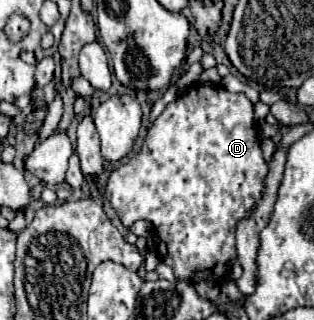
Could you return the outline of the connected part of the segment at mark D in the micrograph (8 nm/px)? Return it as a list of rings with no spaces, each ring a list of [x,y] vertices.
[[[195,84],[185,96],[181,96],[175,102],[165,106],[165,110],[157,116],[157,120],[149,128],[139,154],[133,156],[127,164],[121,164],[117,170],[111,172],[107,186],[105,186],[105,194],[125,226],[131,226],[135,220],[147,220],[153,226],[153,232],[159,236],[155,250],[157,250],[159,258],[167,266],[173,268],[173,272],[179,280],[191,280],[193,272],[199,272],[207,280],[207,278],[215,276],[217,264],[227,264],[229,260],[233,260],[237,256],[237,252],[235,252],[235,224],[243,216],[247,216],[247,212],[251,212],[251,208],[255,208],[255,200],[259,200],[259,192],[263,192],[263,176],[267,176],[267,164],[261,154],[261,138],[257,132],[257,124],[253,118],[253,104],[249,102],[249,98],[245,94],[231,94],[229,90],[225,90],[221,86]]]

